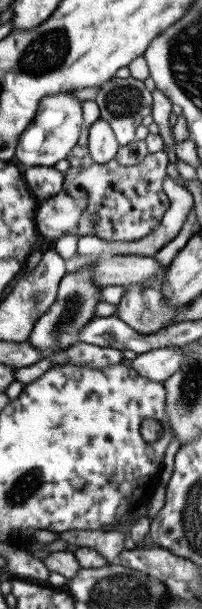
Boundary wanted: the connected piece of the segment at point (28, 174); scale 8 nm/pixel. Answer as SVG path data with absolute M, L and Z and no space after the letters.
M54 166L22 168L22 176L35 200L48 199L62 189L63 173Z

